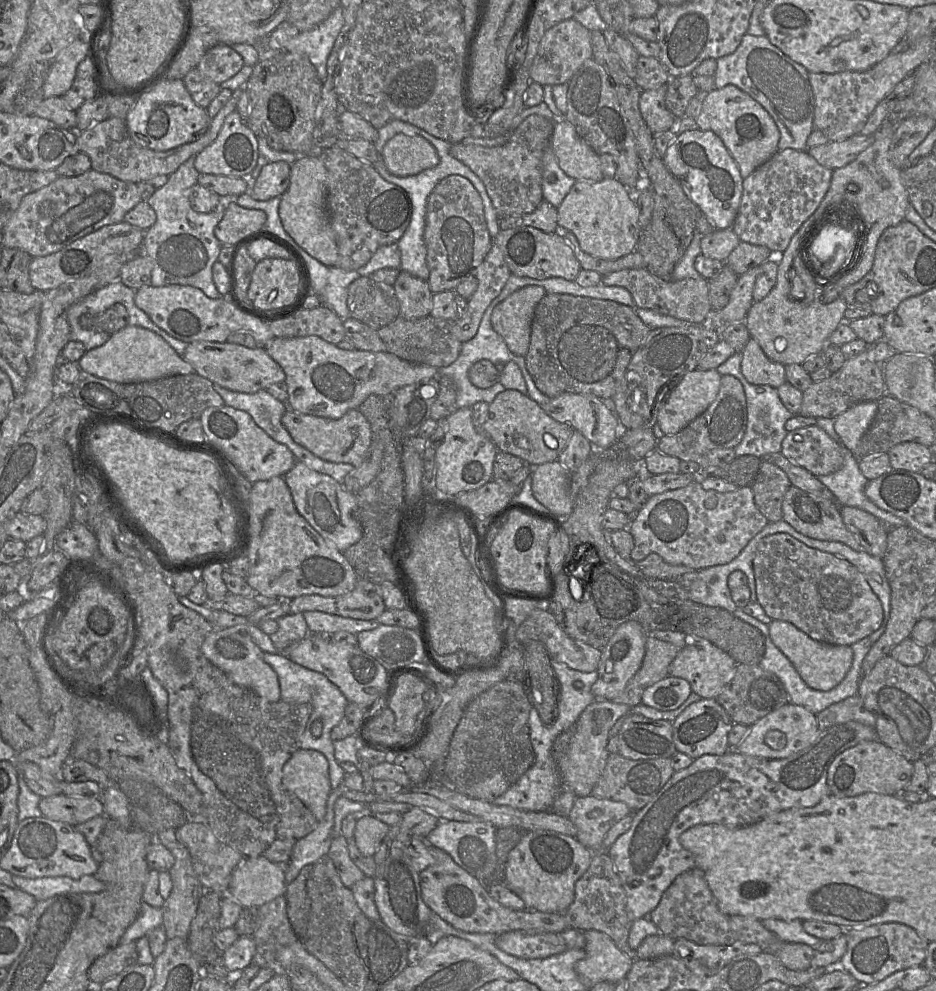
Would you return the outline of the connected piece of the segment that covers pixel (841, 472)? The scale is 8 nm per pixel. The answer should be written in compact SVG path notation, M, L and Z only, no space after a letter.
M845 447L843 456L844 462L838 471L817 477L834 494L837 504L864 510L878 518L888 528L906 525L903 519L879 508L867 498L865 488L869 480L861 473L859 461L852 451Z

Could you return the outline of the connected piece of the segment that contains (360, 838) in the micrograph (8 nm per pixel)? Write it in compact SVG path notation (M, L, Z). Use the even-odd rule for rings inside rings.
M366 814L358 819L353 839L361 854L367 857L375 855L389 828L372 814Z

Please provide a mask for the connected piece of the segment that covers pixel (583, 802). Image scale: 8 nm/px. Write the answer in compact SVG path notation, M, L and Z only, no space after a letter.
M593 796L577 797L568 818L577 829L576 840L593 853L603 851L603 840L609 829L626 815L632 813L623 802L601 799Z

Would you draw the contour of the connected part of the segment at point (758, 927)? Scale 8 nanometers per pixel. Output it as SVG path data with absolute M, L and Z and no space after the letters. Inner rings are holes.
M693 868L679 874L663 892L657 907L649 914L660 934L673 940L685 938L699 945L731 945L737 941L758 944L763 951L773 954L790 970L807 970L815 950L804 943L784 942L767 930L753 916L723 913L704 878L701 870Z

